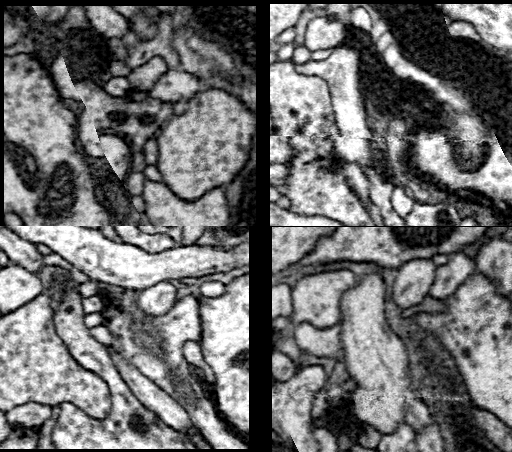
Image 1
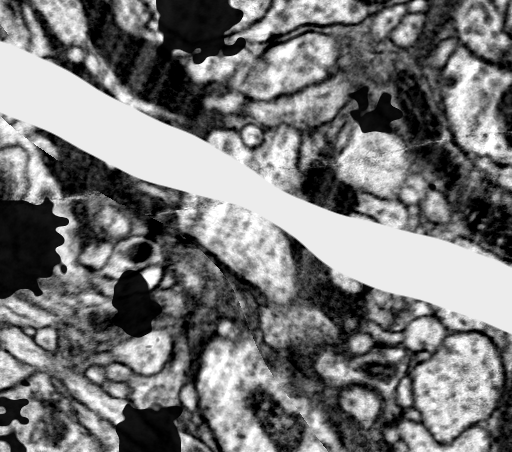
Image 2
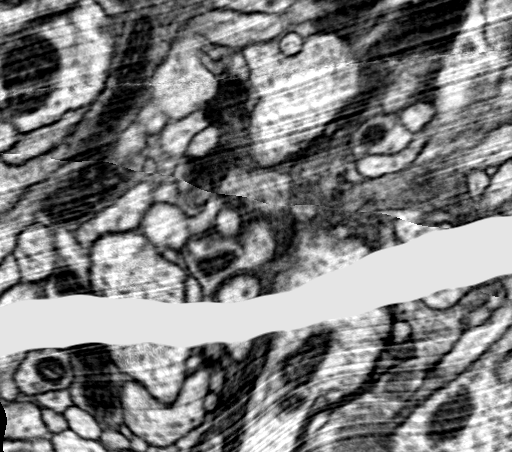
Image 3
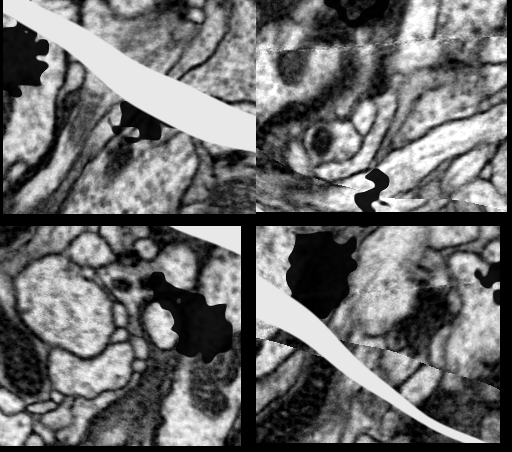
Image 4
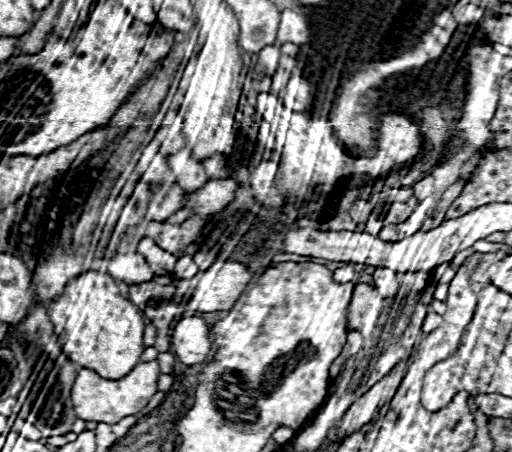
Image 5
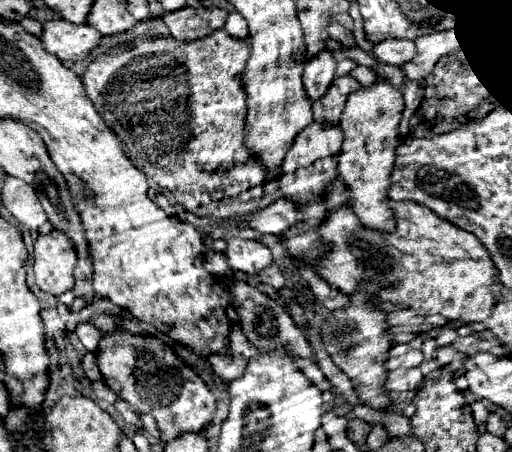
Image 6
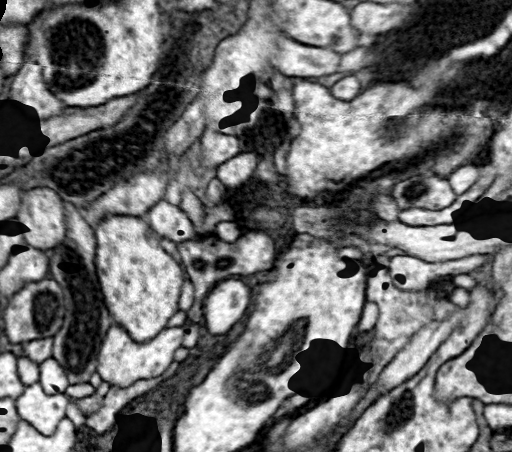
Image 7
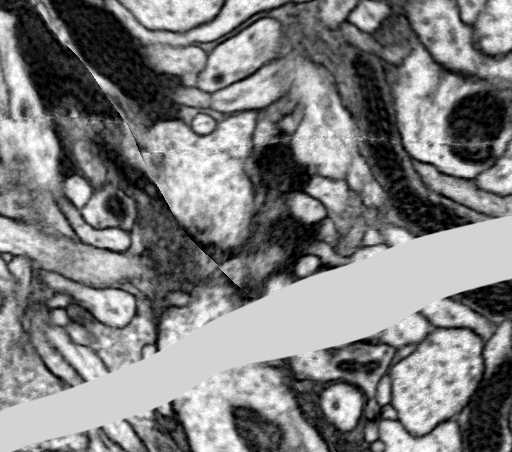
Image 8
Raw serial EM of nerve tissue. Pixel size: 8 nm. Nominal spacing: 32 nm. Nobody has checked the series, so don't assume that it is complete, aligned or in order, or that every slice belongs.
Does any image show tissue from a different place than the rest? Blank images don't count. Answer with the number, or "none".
6

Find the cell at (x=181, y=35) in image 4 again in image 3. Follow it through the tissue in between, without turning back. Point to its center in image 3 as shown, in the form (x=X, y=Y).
(x=479, y=316)

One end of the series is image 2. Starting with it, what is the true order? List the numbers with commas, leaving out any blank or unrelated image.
2, 3, 8, 7, 4, 1, 5

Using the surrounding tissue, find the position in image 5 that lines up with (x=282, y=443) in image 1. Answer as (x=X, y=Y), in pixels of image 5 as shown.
(x=295, y=205)

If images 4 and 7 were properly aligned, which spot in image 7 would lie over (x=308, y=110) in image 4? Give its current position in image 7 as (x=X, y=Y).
(x=405, y=168)

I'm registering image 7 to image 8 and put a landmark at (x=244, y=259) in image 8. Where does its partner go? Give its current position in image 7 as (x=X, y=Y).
(x=290, y=210)

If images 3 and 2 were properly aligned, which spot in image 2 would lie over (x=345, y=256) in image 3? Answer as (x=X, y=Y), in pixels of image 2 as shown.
(x=224, y=357)

